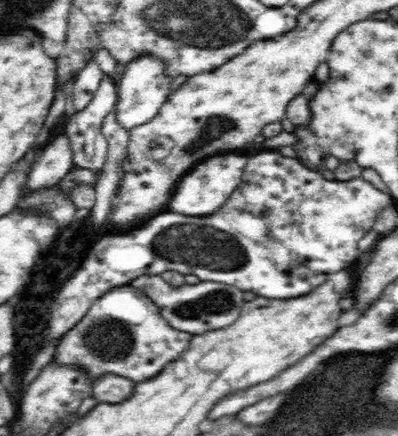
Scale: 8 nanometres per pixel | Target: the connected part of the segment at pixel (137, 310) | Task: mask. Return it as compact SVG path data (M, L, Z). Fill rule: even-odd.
M120 286L108 290L103 296L96 298L89 310L73 330L67 331L67 336L57 348L55 360L63 364L83 364L91 372L93 378L99 380L101 375L115 374L132 380L134 383L156 378L168 362L177 360L191 348L193 334L181 332L171 327L159 313L157 305L138 288Z

